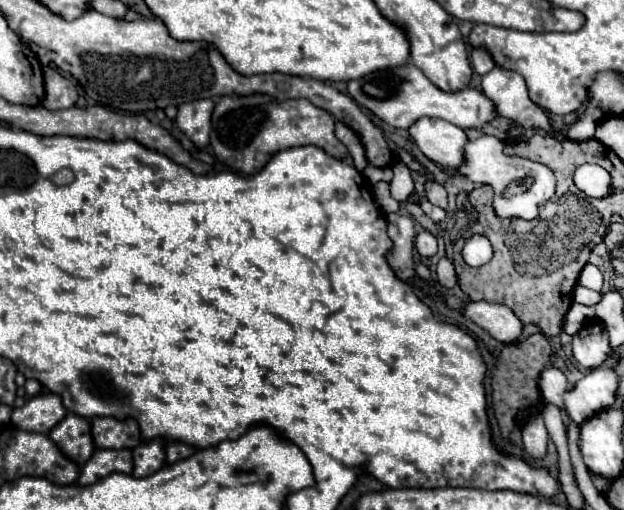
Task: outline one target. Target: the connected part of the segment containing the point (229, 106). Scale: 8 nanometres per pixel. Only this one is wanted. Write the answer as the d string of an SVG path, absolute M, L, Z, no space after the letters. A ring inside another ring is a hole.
M224 95L214 107L210 143L216 157L234 171L256 175L268 163L268 159L282 149L314 145L324 149L334 159L344 159L348 149L334 135L334 117L312 105L308 99L276 101L270 95Z

